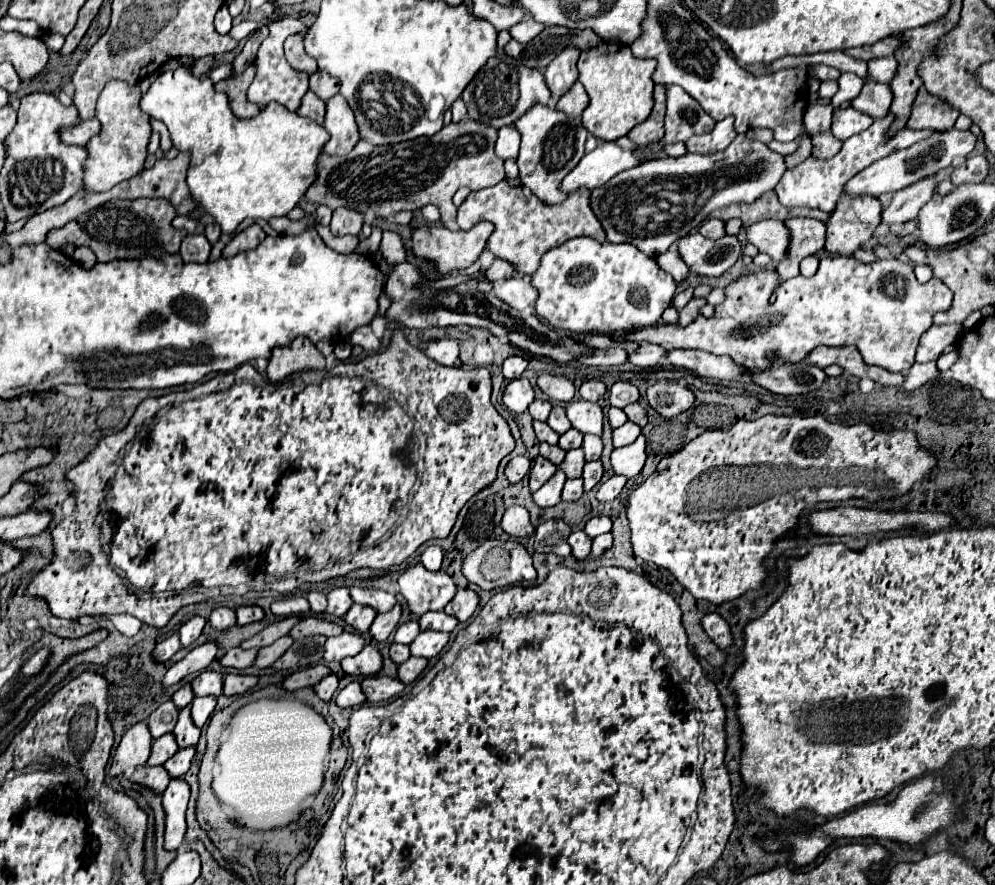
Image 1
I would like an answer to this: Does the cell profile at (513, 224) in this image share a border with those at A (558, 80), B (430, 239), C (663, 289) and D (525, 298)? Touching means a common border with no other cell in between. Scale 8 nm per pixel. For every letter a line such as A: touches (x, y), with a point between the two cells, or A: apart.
A: apart
B: touches (481, 221)
C: touches (567, 241)
D: touches (523, 273)

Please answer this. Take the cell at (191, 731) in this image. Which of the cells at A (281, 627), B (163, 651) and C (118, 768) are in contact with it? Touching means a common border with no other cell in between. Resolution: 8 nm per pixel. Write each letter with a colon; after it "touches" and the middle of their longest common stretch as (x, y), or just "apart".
A: apart
B: apart
C: apart

